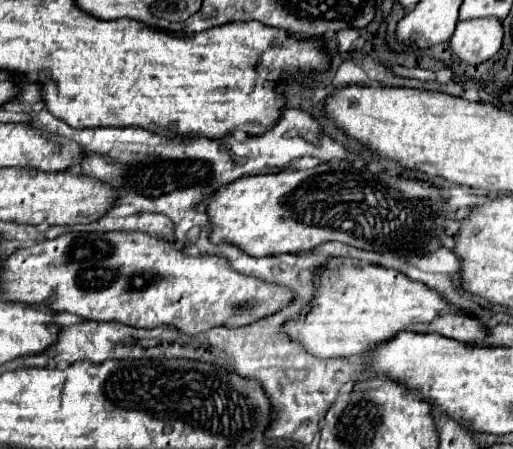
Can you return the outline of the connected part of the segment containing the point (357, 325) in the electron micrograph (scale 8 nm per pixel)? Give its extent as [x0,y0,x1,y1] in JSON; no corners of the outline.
[285,258,487,358]

